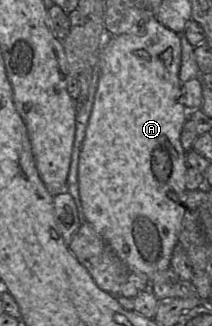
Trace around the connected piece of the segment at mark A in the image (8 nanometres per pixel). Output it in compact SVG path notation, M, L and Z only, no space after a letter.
M155 17L148 20L141 31L136 34L113 36L99 54L97 88L78 159L78 191L86 222L110 246L130 272L142 272L146 274L150 279L150 283L151 277L155 273L162 272L170 267L171 255L178 243L178 234L185 210L185 192L187 191L185 178L188 165L185 157L186 151L180 143L180 133L183 123L187 119L187 111L185 106L179 102L181 94L181 82L179 80L180 62L181 44L179 34L163 26Z

